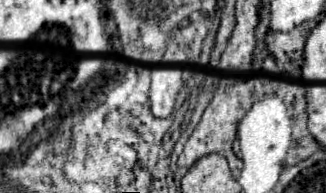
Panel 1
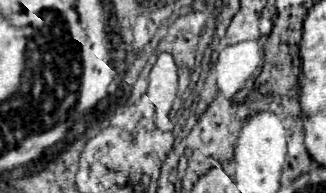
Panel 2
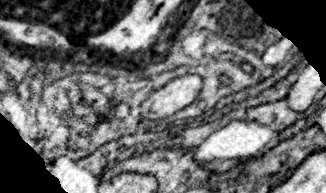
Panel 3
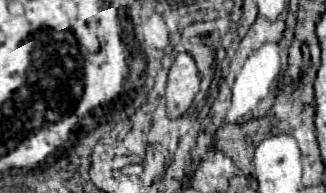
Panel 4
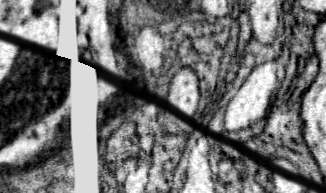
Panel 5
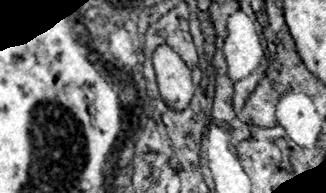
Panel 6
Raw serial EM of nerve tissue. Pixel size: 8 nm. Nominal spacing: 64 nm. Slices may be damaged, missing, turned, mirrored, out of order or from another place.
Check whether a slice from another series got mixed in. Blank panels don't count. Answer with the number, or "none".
none

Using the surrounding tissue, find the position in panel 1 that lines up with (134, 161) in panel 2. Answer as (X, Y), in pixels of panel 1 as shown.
(131, 144)

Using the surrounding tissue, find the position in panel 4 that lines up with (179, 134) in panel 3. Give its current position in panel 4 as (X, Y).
(209, 108)

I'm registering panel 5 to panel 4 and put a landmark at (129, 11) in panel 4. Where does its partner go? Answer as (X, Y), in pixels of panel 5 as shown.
(119, 24)

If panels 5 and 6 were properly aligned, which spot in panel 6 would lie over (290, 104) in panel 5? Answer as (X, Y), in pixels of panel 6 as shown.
(276, 30)

